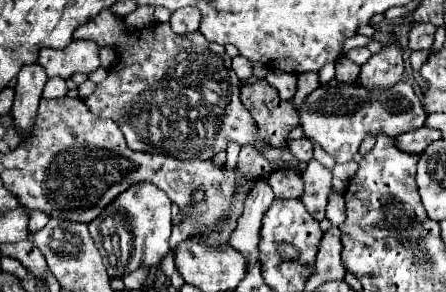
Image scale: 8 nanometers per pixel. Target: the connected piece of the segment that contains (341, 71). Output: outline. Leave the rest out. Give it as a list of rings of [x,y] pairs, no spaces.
[[[345,56],[335,62],[335,68],[337,68],[335,78],[337,78],[339,82],[345,82],[345,84],[355,84],[355,82],[357,82],[357,76],[359,76],[359,70],[361,70],[361,68],[359,68],[357,64],[353,64],[351,60],[347,60]]]

